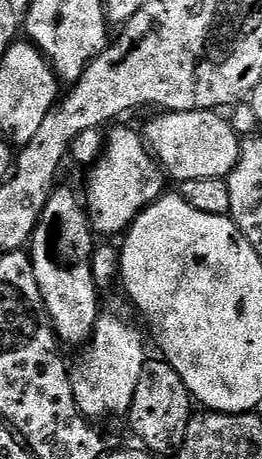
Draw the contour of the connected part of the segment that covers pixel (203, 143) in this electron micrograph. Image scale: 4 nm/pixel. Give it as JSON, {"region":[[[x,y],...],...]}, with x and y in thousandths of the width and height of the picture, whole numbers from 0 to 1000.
{"region":[[[740,240],[737,244],[622,244],[565,270],[553,281],[553,307],[580,336],[607,349],[607,359],[672,399],[706,392],[798,392],[802,388],[863,390],[866,381],[897,370],[912,355],[912,322],[920,298],[885,268],[847,259],[813,240]]]}

